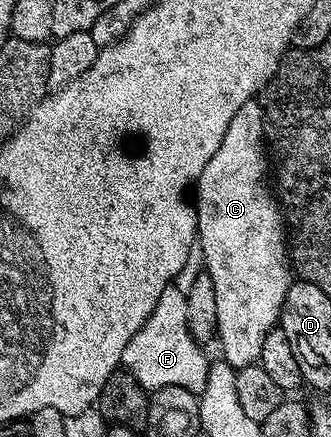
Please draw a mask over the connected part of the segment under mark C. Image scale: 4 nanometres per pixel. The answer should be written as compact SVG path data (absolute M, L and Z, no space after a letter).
M253 100L242 104L238 108L234 120L230 120L230 128L226 128L226 136L222 136L222 144L218 144L218 152L214 152L214 157L206 168L202 168L202 176L197 180L194 187L194 205L196 208L196 232L198 235L198 250L204 253L203 269L214 280L214 296L218 300L218 324L216 325L216 338L220 342L220 350L223 361L229 362L234 368L250 366L259 363L262 344L266 341L268 333L277 329L280 320L280 309L284 303L284 297L288 287L294 281L293 271L290 269L290 247L286 241L286 223L281 207L270 189L270 182L264 179L264 166L266 170L266 139L264 136L264 107L259 101Z

